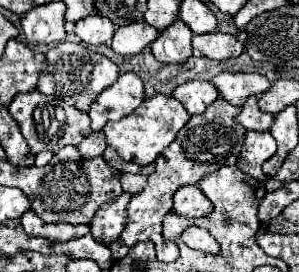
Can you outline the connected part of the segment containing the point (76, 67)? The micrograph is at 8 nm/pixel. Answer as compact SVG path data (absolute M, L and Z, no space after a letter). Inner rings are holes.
M61 42L53 50L47 52L47 68L39 74L37 88L43 94L55 96L81 112L89 112L89 108L97 100L97 96L105 88L109 88L117 80L117 76L119 76L119 68L107 56L91 52L83 44Z

